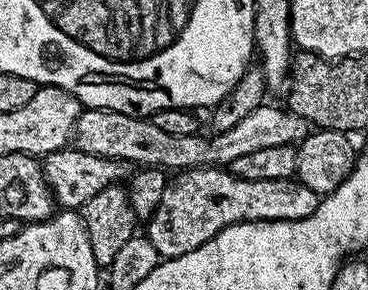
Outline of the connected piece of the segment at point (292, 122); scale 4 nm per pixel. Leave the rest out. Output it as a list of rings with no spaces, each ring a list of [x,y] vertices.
[[[272,104],[255,108],[255,112],[243,116],[243,120],[239,120],[239,124],[232,126],[228,132],[213,132],[210,133],[210,138],[204,138],[204,133],[201,132],[179,136],[163,132],[163,128],[158,128],[149,118],[85,108],[77,121],[75,146],[76,149],[91,152],[95,156],[124,158],[137,168],[155,166],[166,172],[180,172],[202,168],[229,168],[238,156],[244,156],[247,152],[272,148],[278,144],[297,146],[304,142],[309,133],[310,124],[303,120],[303,116],[295,116],[288,108],[281,107],[280,110]]]

